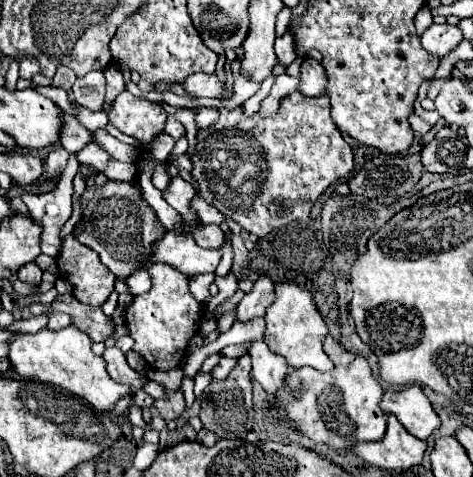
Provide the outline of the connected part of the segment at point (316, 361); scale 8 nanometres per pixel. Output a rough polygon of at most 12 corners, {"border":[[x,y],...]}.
{"border":[[277,285],[263,341],[295,369],[331,371],[311,293]]}

